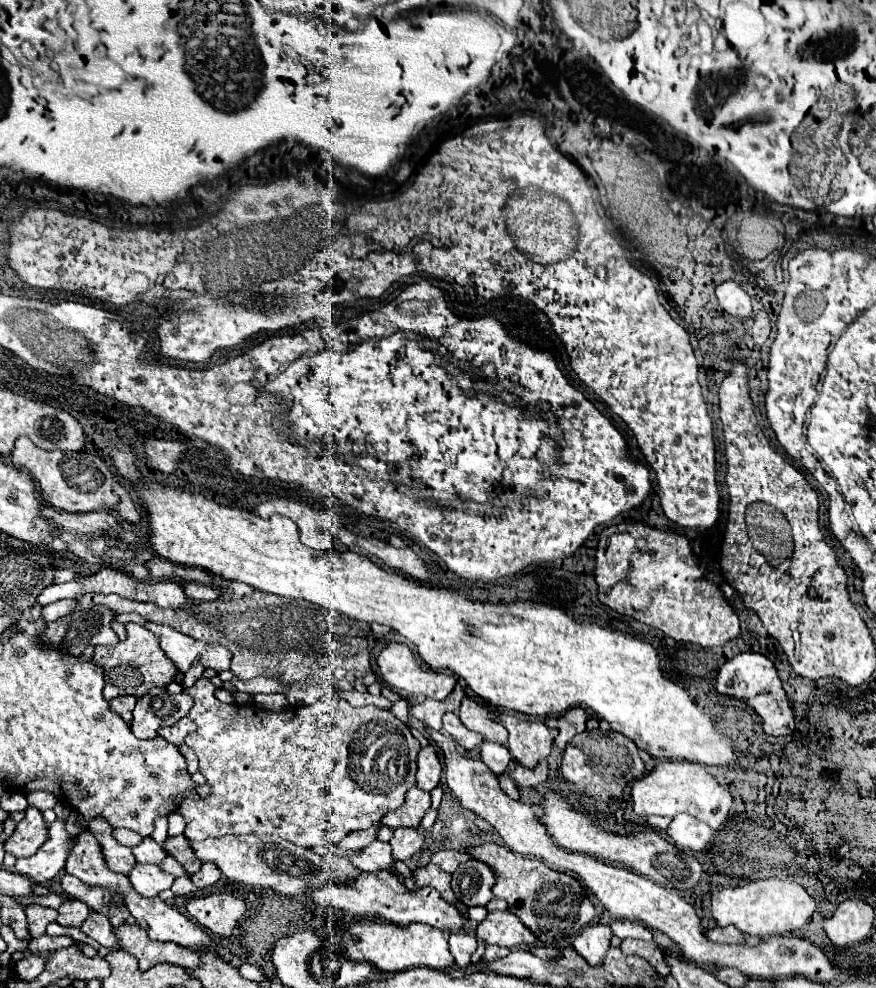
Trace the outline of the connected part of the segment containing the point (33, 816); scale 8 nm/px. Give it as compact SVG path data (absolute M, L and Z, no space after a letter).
M28 806L26 816L18 822L14 834L6 840L6 852L12 852L16 858L28 858L38 852L38 848L48 840L48 826L38 808Z

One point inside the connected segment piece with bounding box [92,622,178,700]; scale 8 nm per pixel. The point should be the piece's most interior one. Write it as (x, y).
(134, 666)

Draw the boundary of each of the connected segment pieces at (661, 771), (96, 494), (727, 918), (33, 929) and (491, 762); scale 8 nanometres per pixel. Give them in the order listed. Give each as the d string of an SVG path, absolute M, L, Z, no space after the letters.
M658 762L652 772L640 776L632 784L634 812L640 816L670 816L686 812L710 828L718 830L732 808L730 792L720 786L700 764L692 762Z
M20 436L12 450L12 462L32 476L42 498L54 508L66 512L92 512L92 510L112 510L118 504L118 496L112 490L116 482L114 474L108 470L108 464L92 452L42 450L34 446L30 438Z
M758 878L748 884L736 886L736 888L724 888L718 892L712 892L710 896L710 908L712 918L718 926L734 924L740 932L750 936L784 936L790 934L802 924L806 924L814 912L814 900L810 894L798 884L788 878Z
M26 906L26 916L28 916L28 928L32 938L40 938L50 922L56 920L56 910L44 908L44 906Z
M484 742L482 744L482 750L480 750L480 756L482 756L482 762L494 772L494 774L502 774L506 772L512 756L508 752L506 746L500 746L496 742Z

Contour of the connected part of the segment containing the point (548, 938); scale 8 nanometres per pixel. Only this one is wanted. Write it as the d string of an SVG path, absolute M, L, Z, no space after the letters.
M480 844L468 852L472 858L488 864L496 874L496 884L492 888L496 898L506 900L508 910L516 914L522 924L536 934L542 946L564 948L570 946L574 936L582 932L586 924L594 920L594 904L588 898L582 884L566 872L556 872L548 868L538 858L528 858L512 852L500 844Z

